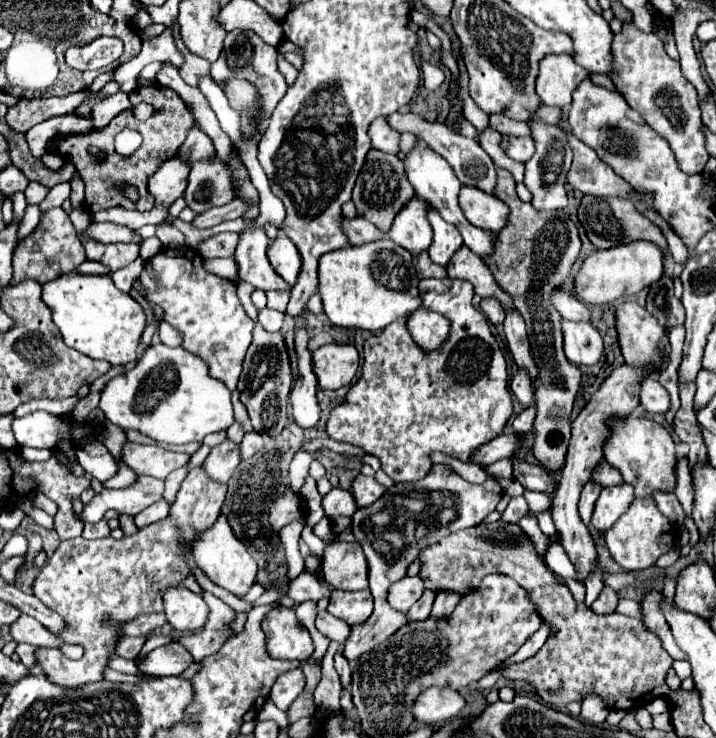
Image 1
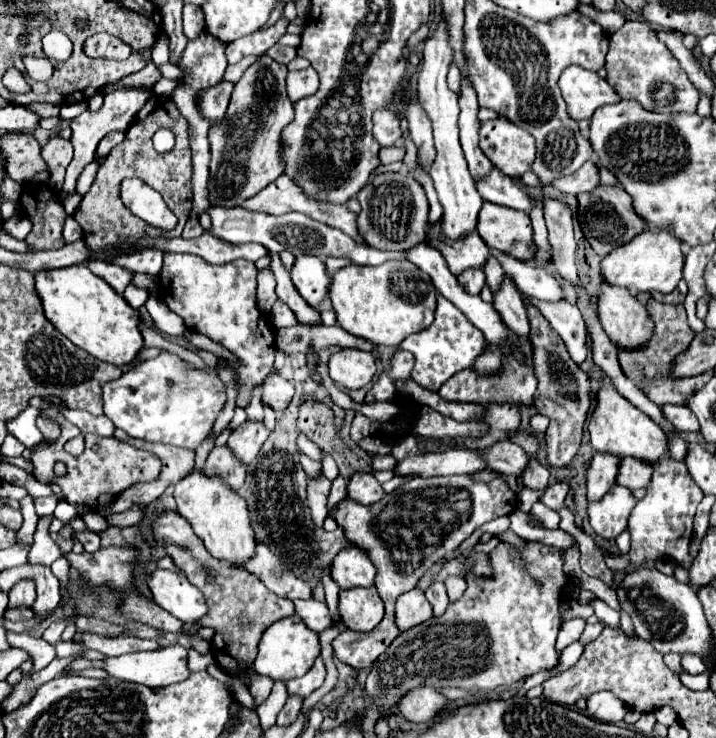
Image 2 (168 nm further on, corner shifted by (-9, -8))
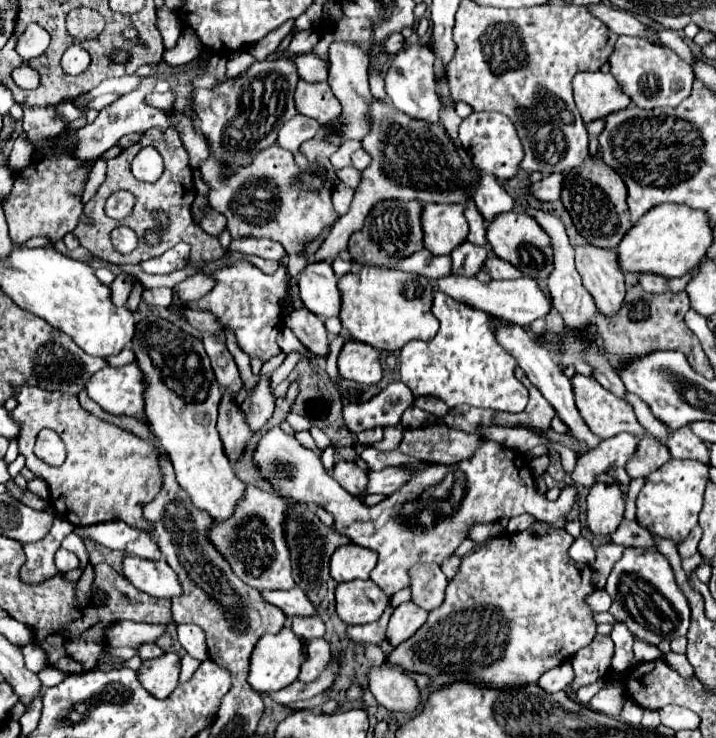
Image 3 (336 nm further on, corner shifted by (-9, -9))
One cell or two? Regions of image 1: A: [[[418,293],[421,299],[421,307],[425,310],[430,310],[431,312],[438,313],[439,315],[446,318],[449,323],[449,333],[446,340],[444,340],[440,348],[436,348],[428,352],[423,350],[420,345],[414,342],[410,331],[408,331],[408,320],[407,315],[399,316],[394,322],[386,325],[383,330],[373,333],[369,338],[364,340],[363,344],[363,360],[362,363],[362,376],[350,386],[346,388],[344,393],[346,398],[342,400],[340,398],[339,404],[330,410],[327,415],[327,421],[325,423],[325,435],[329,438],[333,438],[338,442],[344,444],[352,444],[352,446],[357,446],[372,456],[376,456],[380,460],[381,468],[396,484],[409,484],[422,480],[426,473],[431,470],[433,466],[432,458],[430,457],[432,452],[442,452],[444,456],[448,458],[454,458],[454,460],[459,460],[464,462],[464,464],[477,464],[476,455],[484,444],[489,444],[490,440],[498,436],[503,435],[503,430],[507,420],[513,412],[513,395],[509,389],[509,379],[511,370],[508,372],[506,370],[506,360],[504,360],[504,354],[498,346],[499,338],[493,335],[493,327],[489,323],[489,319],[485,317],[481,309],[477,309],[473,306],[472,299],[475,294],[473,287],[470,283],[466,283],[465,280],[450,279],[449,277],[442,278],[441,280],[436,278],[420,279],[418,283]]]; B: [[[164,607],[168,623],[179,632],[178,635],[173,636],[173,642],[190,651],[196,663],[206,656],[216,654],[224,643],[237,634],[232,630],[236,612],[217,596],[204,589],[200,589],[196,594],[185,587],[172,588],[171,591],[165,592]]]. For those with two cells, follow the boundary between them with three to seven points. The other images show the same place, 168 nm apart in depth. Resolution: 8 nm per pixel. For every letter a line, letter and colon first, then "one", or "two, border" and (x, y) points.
A: one
B: two, border (200, 592), (201, 598), (209, 607), (207, 621), (199, 630), (179, 633)

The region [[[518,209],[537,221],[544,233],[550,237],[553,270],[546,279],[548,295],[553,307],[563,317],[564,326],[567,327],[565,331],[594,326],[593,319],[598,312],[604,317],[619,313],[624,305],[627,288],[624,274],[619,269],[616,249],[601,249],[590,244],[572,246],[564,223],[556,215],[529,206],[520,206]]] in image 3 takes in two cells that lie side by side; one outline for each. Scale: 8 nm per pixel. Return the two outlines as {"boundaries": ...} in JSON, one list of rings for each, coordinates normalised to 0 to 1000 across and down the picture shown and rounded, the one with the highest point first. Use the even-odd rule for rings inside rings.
{"boundaries":[[[[739,279],[723,280],[726,287],[735,289],[753,302],[760,316],[764,316],[770,325],[770,335],[772,340],[772,366],[763,378],[765,400],[770,404],[772,416],[778,419],[781,427],[786,430],[789,449],[793,446],[817,446],[817,443],[830,442],[828,432],[834,423],[828,402],[817,389],[814,389],[813,378],[803,360],[803,340],[795,321],[792,320],[788,302],[785,302],[777,291],[771,291],[764,286],[749,283]]],[[[831,332],[802,333],[803,360],[813,378],[813,385],[828,402],[834,423],[844,430],[865,424],[874,402],[872,371],[865,364],[860,337],[839,337]]]]}

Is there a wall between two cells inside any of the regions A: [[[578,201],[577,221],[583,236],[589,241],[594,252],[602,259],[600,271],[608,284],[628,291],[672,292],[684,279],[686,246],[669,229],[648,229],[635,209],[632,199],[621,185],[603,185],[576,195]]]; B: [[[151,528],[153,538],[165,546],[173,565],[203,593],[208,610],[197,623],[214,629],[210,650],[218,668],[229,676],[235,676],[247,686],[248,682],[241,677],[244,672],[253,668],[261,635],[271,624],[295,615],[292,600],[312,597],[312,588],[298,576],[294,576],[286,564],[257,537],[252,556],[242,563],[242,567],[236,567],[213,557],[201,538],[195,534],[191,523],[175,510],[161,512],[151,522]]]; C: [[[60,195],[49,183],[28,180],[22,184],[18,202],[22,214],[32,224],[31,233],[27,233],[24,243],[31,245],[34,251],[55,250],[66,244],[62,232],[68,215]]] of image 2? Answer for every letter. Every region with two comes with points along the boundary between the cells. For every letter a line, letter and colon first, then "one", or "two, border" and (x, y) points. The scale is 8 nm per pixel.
A: two, border (647, 229), (643, 229), (629, 241), (609, 251), (601, 258)
B: two, border (241, 567), (249, 571), (268, 590), (291, 600)
C: one

